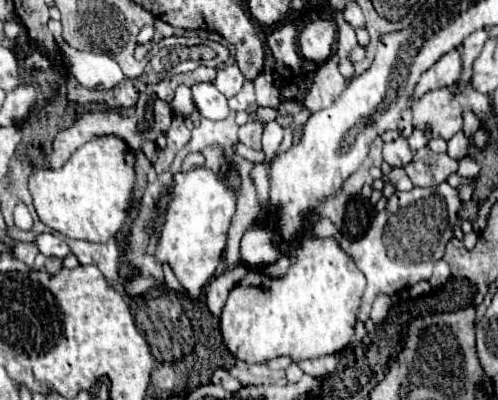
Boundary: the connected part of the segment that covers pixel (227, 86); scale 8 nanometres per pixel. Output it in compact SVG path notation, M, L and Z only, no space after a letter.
M225 65L217 71L217 79L215 79L215 87L225 95L225 97L233 97L239 93L239 89L243 87L245 77L241 75L237 65Z

